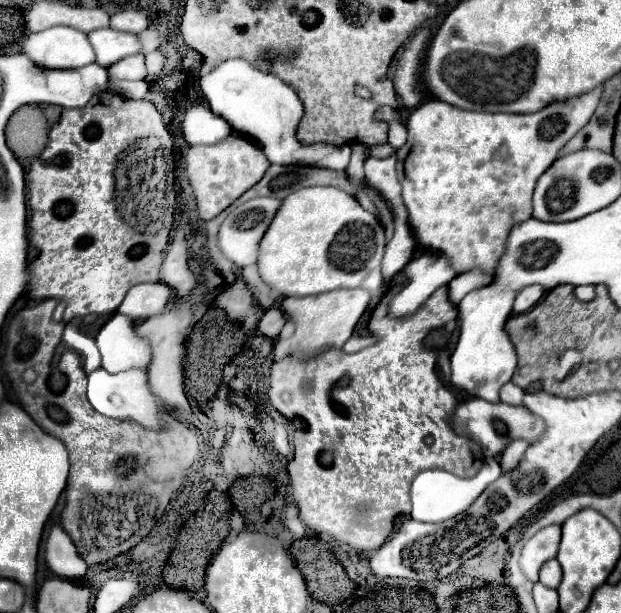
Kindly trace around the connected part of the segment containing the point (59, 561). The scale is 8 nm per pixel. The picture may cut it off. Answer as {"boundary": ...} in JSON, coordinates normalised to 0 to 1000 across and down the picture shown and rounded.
{"boundary":[[[97,853],[84,856],[74,883],[74,925],[103,945],[132,945],[142,928]]]}

